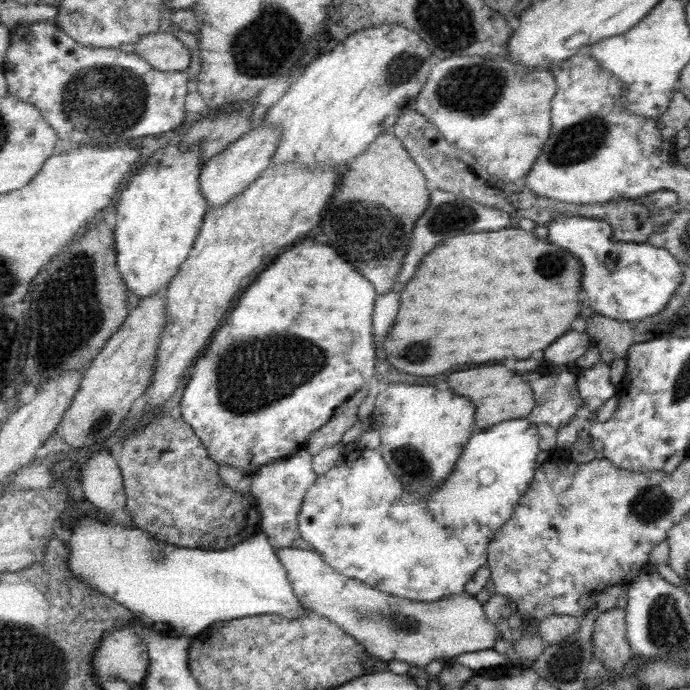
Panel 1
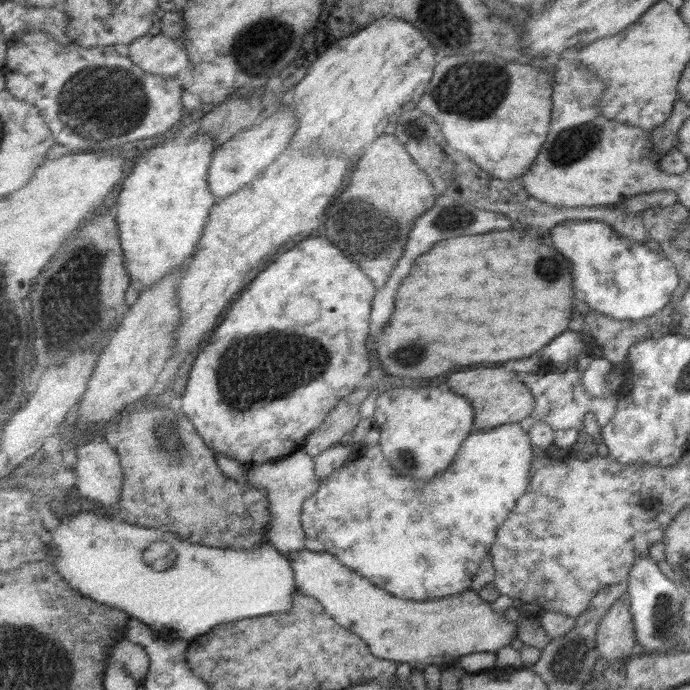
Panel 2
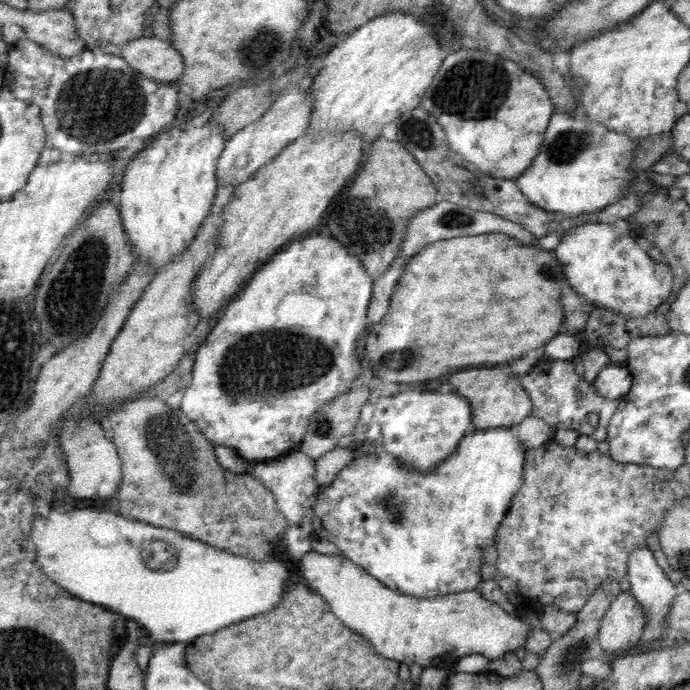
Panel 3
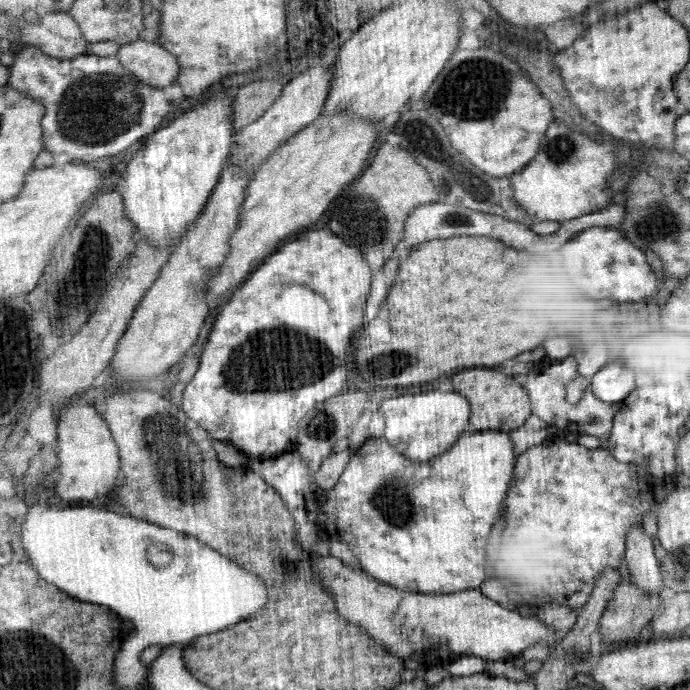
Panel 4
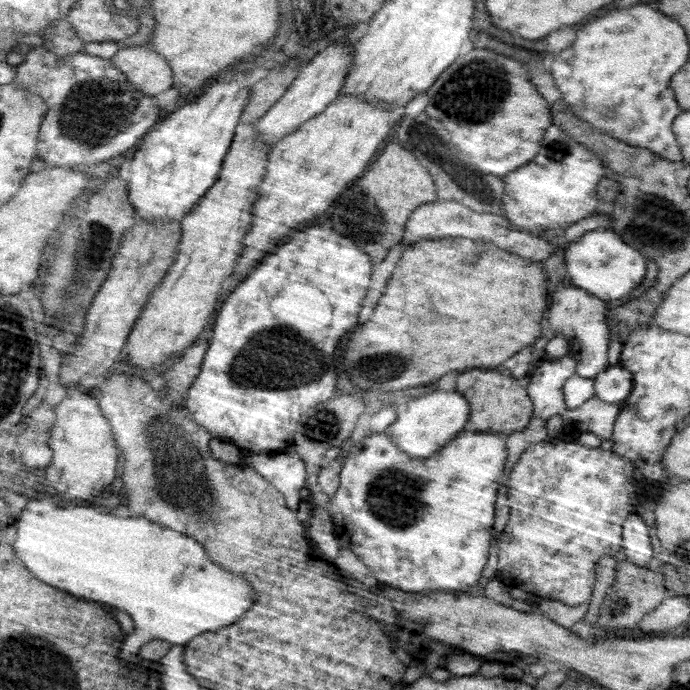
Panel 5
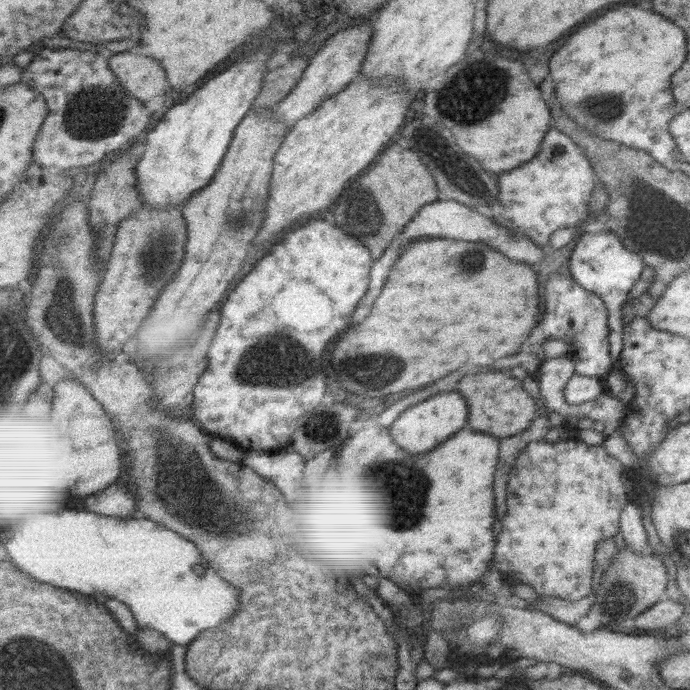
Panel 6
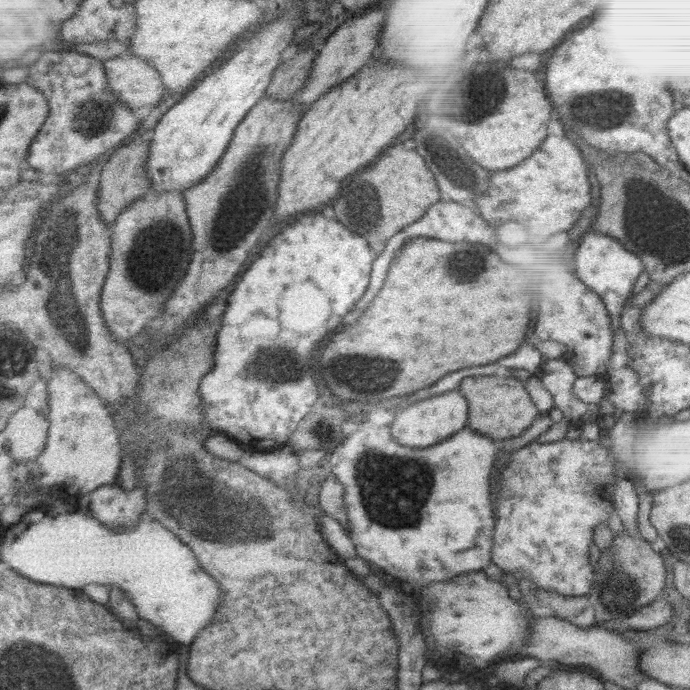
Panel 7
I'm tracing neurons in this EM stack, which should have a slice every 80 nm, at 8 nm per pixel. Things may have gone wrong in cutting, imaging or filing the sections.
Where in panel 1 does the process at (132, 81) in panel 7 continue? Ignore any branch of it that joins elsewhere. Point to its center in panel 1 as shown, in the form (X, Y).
(165, 52)

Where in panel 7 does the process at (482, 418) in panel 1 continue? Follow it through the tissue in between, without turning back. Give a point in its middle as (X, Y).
(501, 409)

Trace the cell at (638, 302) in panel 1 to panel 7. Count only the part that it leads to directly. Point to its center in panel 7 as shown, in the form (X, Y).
(605, 264)

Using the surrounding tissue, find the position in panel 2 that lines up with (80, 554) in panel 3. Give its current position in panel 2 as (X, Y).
(80, 554)

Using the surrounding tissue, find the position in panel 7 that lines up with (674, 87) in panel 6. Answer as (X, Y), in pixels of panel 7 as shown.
(674, 87)

